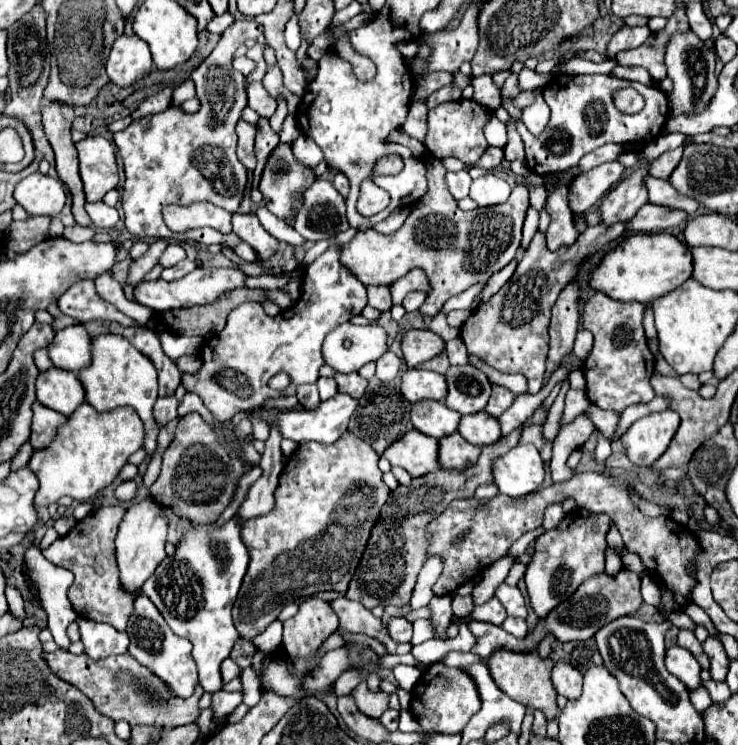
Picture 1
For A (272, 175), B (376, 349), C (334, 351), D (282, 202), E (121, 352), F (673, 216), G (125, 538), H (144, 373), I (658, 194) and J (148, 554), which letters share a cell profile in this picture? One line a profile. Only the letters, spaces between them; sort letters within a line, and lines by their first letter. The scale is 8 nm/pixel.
A D
B C
E H
F
G J
I

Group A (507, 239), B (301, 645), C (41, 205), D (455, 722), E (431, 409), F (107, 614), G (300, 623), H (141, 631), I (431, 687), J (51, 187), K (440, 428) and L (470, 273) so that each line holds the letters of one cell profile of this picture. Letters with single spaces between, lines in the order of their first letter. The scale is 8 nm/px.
A L
B G
C J
D I
E K
F
H

